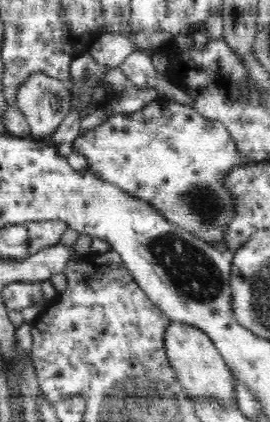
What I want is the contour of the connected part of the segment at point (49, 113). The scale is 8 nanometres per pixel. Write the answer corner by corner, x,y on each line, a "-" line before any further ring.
36,72
19,87
16,105
28,121
32,137
47,139
68,116
71,92
59,79

